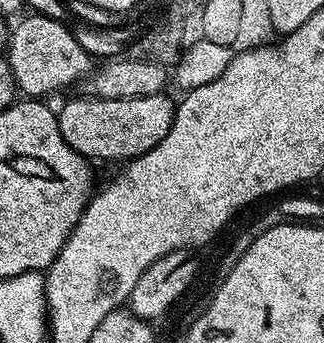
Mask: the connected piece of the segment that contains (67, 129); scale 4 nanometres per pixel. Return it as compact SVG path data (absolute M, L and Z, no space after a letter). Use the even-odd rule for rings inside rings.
M165 92L144 95L136 99L100 99L85 95L77 96L71 101L64 102L62 109L57 110L60 135L64 135L64 143L68 143L68 147L72 147L72 151L76 151L87 159L93 159L95 162L98 160L129 163L136 157L142 157L148 151L152 151L152 147L156 147L156 143L160 143L160 139L164 139L164 135L168 135L168 127L172 127L174 122L176 105L173 100L170 102L166 98Z

